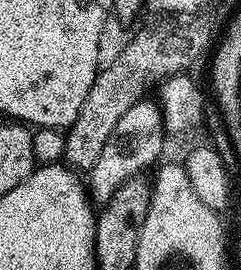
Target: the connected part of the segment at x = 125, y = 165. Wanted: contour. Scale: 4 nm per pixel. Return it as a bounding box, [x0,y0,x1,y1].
[86,99,166,203]

